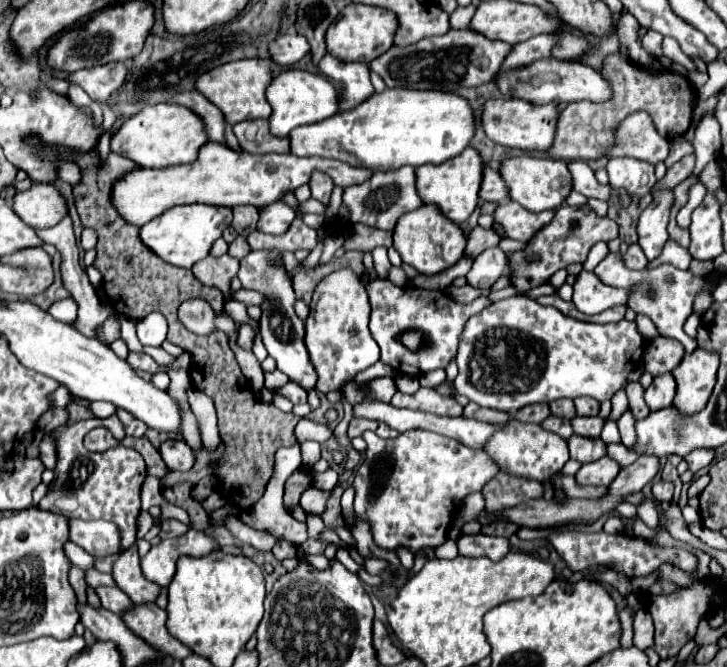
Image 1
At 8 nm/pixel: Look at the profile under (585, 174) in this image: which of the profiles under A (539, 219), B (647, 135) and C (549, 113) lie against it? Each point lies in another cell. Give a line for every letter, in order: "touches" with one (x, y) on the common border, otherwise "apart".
A: apart
B: apart
C: apart

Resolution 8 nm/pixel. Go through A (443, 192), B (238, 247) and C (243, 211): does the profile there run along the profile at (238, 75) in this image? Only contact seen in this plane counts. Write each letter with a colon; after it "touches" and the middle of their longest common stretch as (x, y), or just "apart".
A: apart
B: apart
C: apart

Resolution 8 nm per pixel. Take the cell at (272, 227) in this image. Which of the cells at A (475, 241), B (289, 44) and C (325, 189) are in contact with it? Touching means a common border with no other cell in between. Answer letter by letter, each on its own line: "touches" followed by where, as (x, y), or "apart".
A: apart
B: apart
C: apart

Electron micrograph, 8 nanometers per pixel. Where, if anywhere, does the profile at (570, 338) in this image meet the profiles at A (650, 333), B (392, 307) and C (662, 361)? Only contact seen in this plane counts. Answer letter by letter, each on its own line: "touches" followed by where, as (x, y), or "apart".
A: touches (638, 332)
B: touches (466, 323)
C: touches (643, 352)

